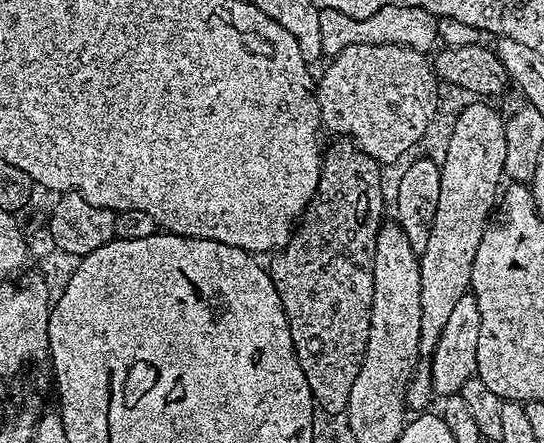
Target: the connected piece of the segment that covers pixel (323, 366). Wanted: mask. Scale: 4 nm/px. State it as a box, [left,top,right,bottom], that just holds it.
[268,141,384,415]

